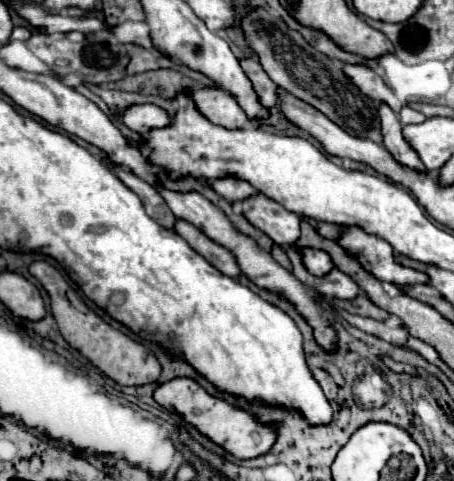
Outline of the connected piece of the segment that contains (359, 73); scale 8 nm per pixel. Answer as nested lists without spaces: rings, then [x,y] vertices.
[[[343,64],[345,68],[345,76],[349,76],[349,80],[353,80],[353,84],[357,84],[357,88],[361,88],[361,92],[373,100],[381,100],[385,104],[389,104],[393,108],[393,112],[401,110],[401,102],[395,98],[395,94],[385,86],[385,82],[365,64]]]

